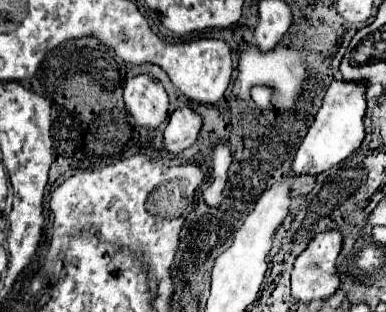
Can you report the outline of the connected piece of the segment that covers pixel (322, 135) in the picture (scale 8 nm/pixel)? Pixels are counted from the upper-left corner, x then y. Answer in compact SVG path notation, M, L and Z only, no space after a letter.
M335 79L323 97L323 105L315 115L313 125L309 127L307 135L303 137L299 151L293 161L293 173L295 175L317 175L333 165L347 159L363 141L365 127L363 127L363 115L367 109L367 81L343 81Z

